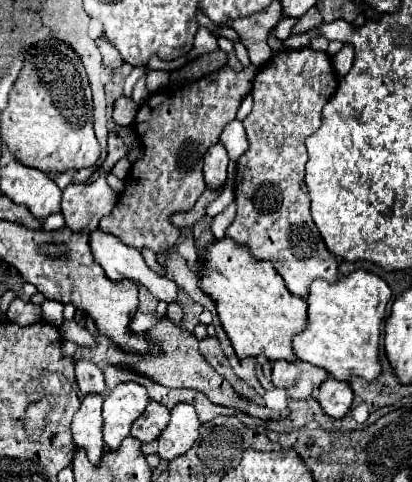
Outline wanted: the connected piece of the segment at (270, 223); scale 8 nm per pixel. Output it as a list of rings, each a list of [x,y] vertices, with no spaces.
[[[283,49],[273,55],[265,65],[259,67],[253,81],[253,111],[245,117],[243,125],[249,139],[249,149],[237,161],[235,177],[235,201],[237,217],[227,229],[227,237],[237,241],[237,245],[249,247],[257,261],[271,261],[277,273],[283,277],[289,293],[305,299],[309,295],[309,285],[315,279],[337,281],[339,269],[335,257],[325,249],[325,243],[311,219],[309,195],[305,189],[305,137],[309,137],[321,121],[321,109],[337,89],[335,69],[327,53],[305,49]]]

